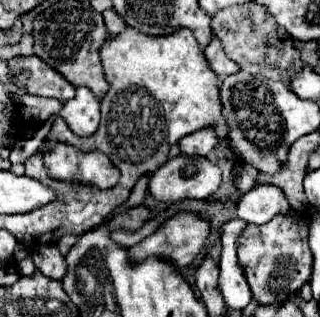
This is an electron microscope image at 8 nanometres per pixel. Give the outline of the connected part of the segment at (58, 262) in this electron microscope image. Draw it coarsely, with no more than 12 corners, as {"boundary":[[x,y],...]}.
{"boundary":[[57,245],[33,251],[33,263],[45,275],[61,279],[65,257]]}

